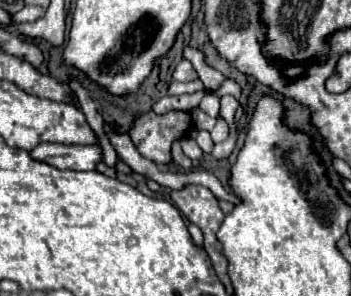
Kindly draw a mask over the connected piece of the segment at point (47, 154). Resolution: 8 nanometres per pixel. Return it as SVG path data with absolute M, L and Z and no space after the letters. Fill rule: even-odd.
M40 144L30 156L60 170L96 170L96 164L104 160L100 144L92 146L64 146L64 144Z

